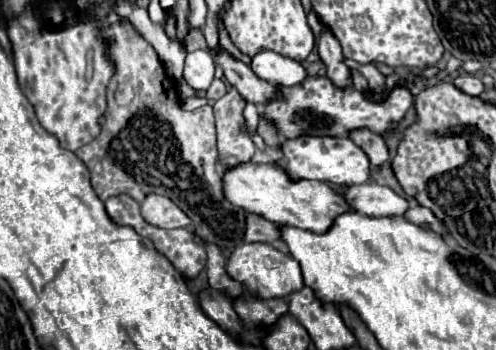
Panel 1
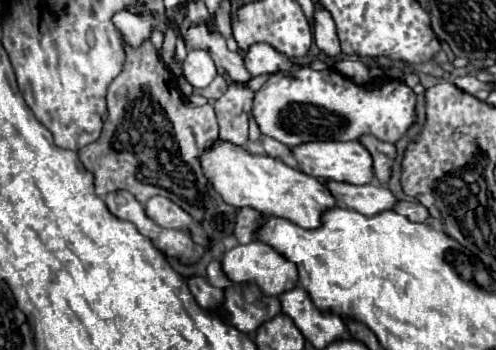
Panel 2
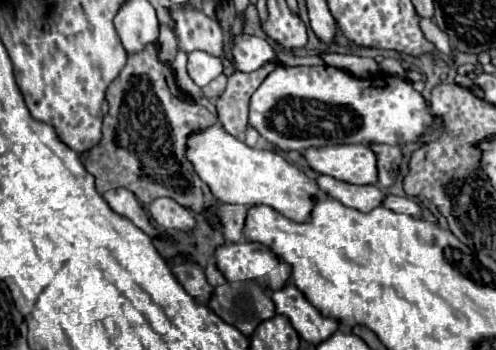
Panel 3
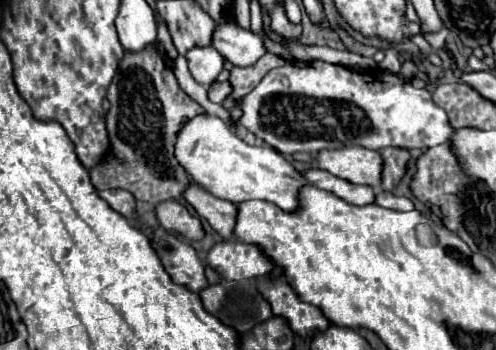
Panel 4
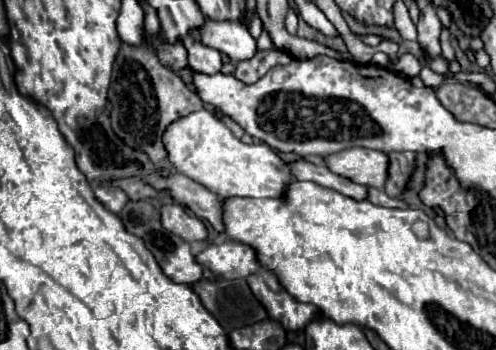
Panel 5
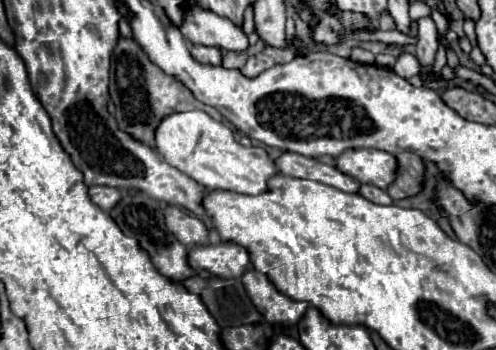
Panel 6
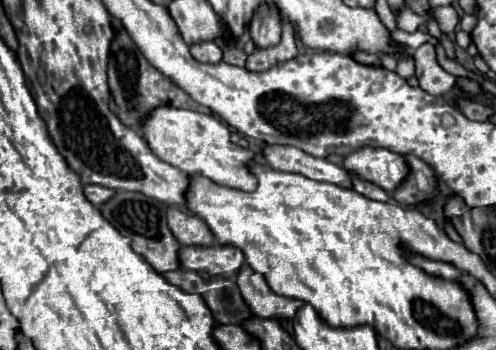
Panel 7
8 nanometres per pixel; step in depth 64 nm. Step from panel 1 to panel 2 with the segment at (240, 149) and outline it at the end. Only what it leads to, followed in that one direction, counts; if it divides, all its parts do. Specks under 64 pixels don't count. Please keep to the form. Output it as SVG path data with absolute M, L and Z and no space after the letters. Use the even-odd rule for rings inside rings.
M268 74L252 76L246 84L230 82L224 96L214 102L222 140L232 140L240 146L248 144L248 114L252 108L252 96L266 80Z

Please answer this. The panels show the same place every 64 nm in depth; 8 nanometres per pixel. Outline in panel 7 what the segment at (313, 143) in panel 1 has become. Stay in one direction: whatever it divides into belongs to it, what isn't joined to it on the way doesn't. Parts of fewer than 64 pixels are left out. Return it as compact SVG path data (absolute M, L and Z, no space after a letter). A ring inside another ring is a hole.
M360 148L344 158L344 168L362 180L378 184L388 194L392 194L410 172L406 158L388 148Z

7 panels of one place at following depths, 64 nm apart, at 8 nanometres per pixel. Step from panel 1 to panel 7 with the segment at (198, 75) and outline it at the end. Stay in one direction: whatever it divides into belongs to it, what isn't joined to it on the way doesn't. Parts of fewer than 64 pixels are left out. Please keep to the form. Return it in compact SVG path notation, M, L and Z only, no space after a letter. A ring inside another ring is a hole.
M198 42L190 46L190 54L198 60L198 62L210 62L216 64L222 60L222 48L216 42Z

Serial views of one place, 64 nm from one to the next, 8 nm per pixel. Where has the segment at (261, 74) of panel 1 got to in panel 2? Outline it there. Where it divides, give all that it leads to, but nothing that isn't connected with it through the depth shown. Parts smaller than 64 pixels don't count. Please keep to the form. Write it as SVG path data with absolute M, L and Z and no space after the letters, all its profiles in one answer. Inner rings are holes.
M256 42L256 44L252 44L252 46L244 52L242 60L244 60L246 70L248 70L252 76L266 74L266 72L268 72L268 74L274 74L274 72L284 72L284 70L290 70L290 68L292 68L290 60L288 60L284 54L276 52L276 50L274 50L270 44L266 44L266 42Z

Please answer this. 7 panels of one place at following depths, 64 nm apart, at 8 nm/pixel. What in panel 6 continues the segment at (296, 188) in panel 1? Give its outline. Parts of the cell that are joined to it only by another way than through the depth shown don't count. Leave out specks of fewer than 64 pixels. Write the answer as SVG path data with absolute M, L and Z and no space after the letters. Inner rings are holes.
M202 110L174 112L160 120L154 132L156 152L174 168L196 180L208 190L230 190L240 194L260 194L268 176L276 174L272 158L260 146L242 146L234 140L232 130L224 122L212 120Z

